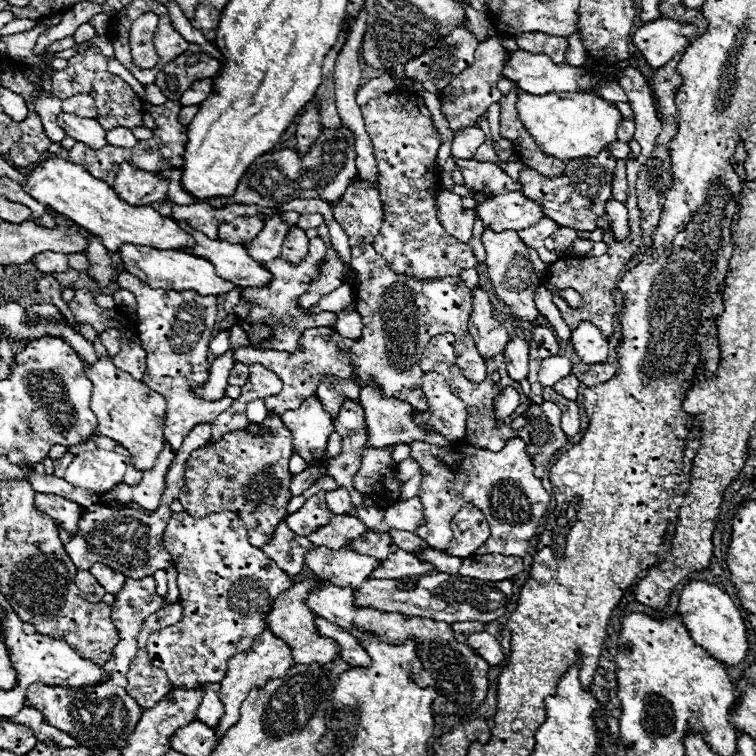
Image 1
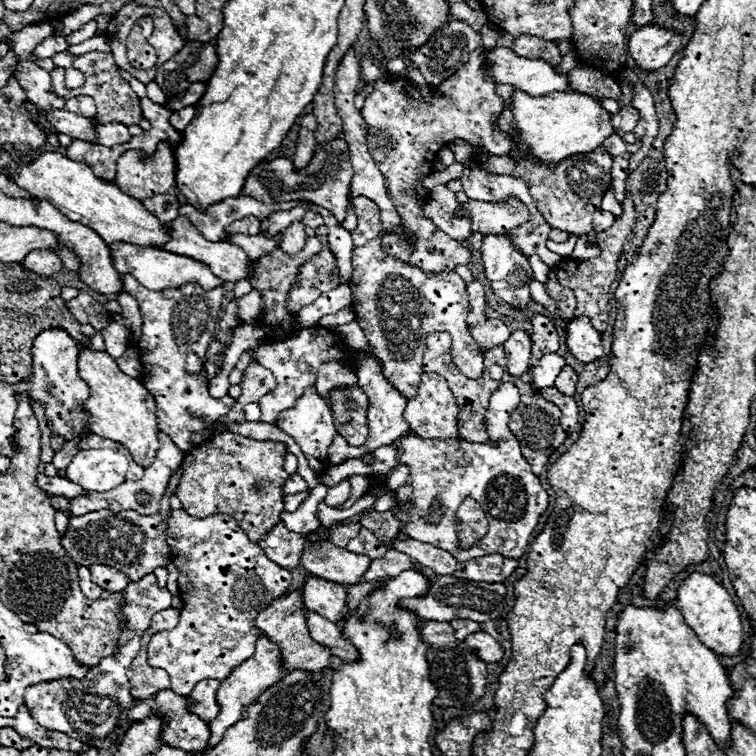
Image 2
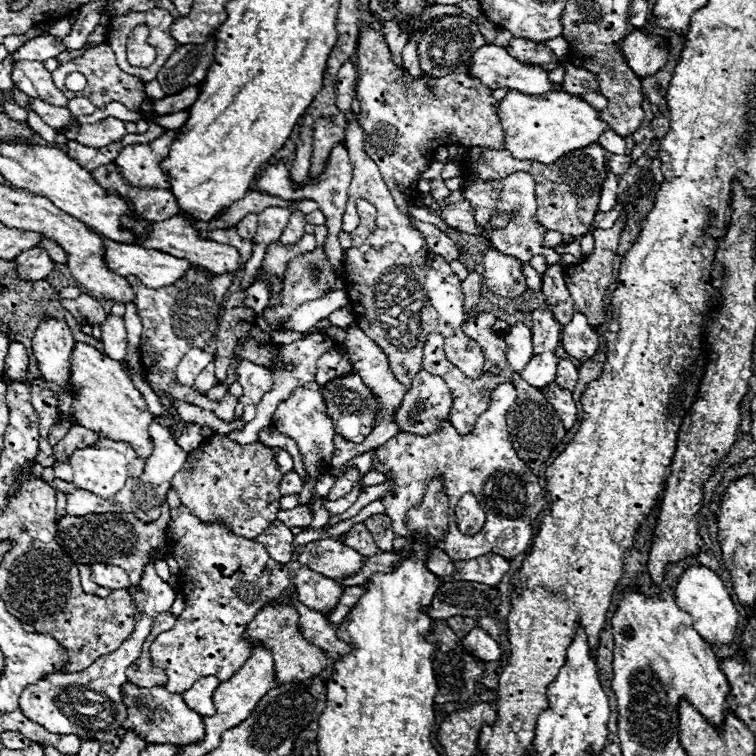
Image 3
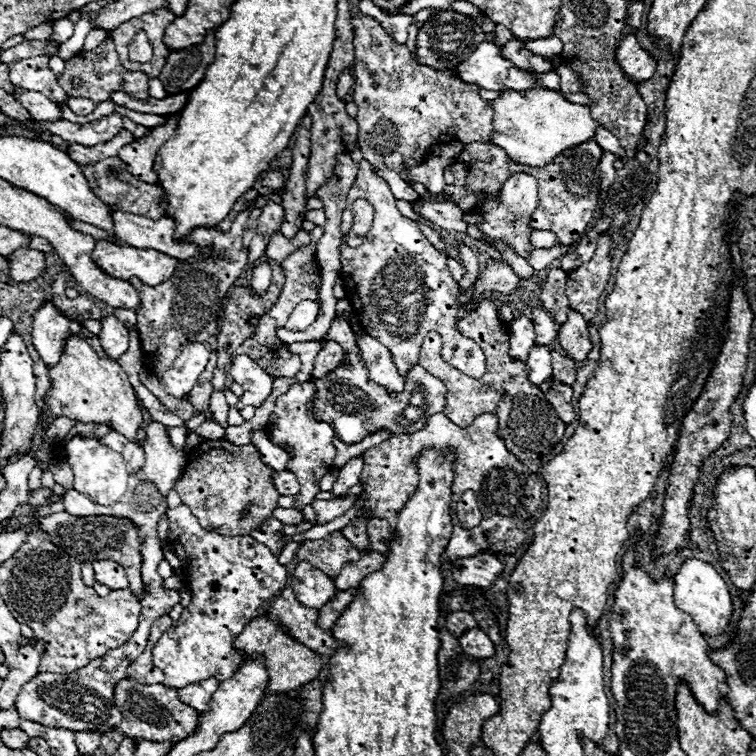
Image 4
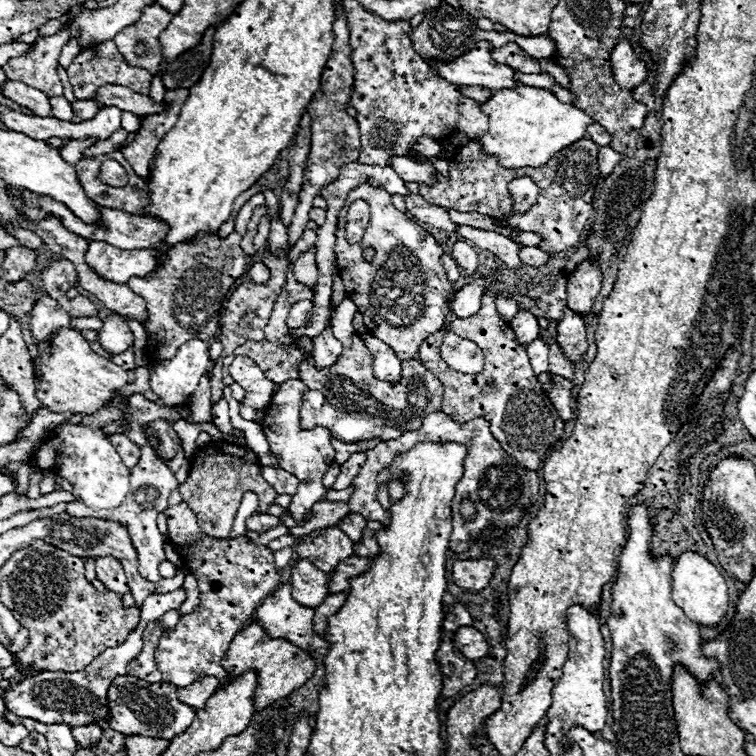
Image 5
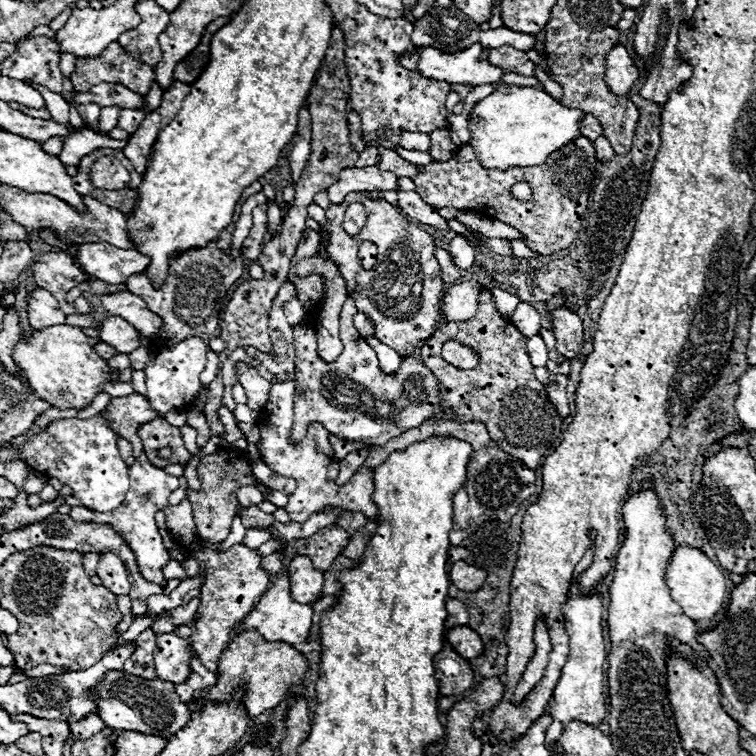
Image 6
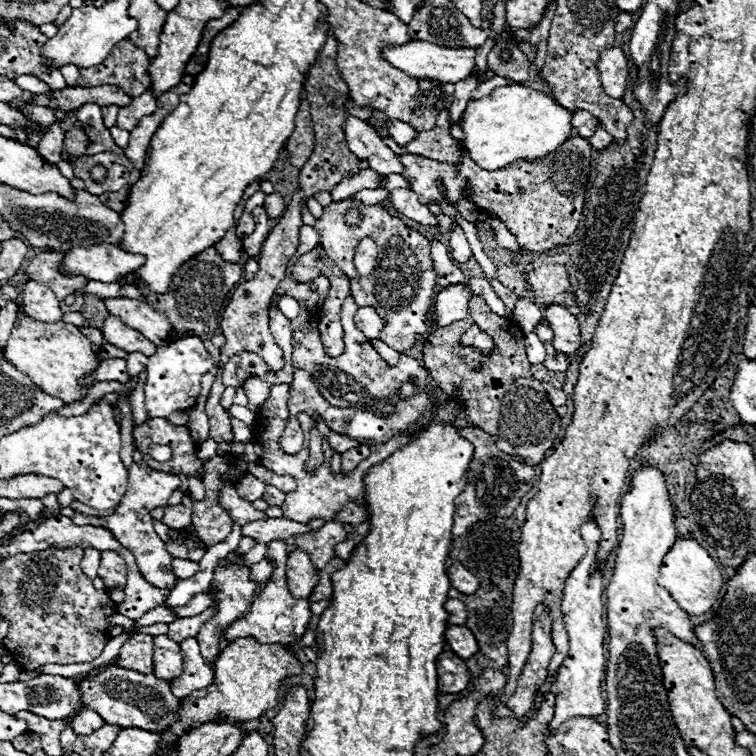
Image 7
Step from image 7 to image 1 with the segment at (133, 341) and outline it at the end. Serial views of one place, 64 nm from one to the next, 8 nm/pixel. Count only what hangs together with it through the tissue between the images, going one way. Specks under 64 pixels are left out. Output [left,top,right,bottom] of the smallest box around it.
[100,328,122,356]

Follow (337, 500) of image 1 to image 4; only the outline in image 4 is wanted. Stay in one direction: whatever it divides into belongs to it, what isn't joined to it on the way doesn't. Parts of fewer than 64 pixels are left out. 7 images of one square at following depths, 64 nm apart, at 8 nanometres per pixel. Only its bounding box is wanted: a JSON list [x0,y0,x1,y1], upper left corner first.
[332,456,364,496]

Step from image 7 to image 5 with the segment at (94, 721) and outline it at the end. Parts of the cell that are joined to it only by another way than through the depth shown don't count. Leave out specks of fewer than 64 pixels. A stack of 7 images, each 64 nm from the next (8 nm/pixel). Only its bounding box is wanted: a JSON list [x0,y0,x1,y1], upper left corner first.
[72,724,102,746]

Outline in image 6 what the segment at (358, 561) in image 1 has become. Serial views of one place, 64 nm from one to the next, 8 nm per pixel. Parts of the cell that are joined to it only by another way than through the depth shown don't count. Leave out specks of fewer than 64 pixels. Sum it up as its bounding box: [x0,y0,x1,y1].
[294,524,348,572]

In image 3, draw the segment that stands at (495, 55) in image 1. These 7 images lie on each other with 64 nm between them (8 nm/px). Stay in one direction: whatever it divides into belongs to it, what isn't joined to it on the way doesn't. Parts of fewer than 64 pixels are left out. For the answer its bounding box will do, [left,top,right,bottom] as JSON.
[356,26,504,264]

